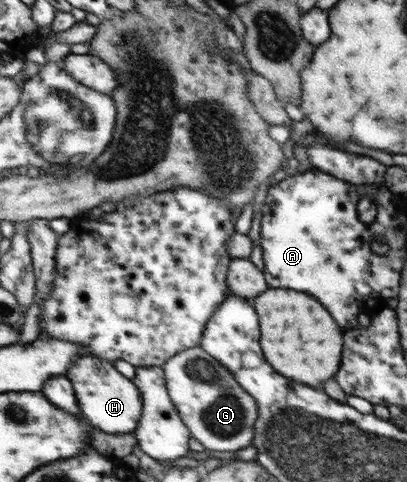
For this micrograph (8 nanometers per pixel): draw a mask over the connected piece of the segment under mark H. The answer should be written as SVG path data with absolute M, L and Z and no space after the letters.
M94 355L80 357L68 370L67 378L73 383L80 408L90 422L110 434L132 434L144 414L144 399L138 384L117 370L110 361Z

